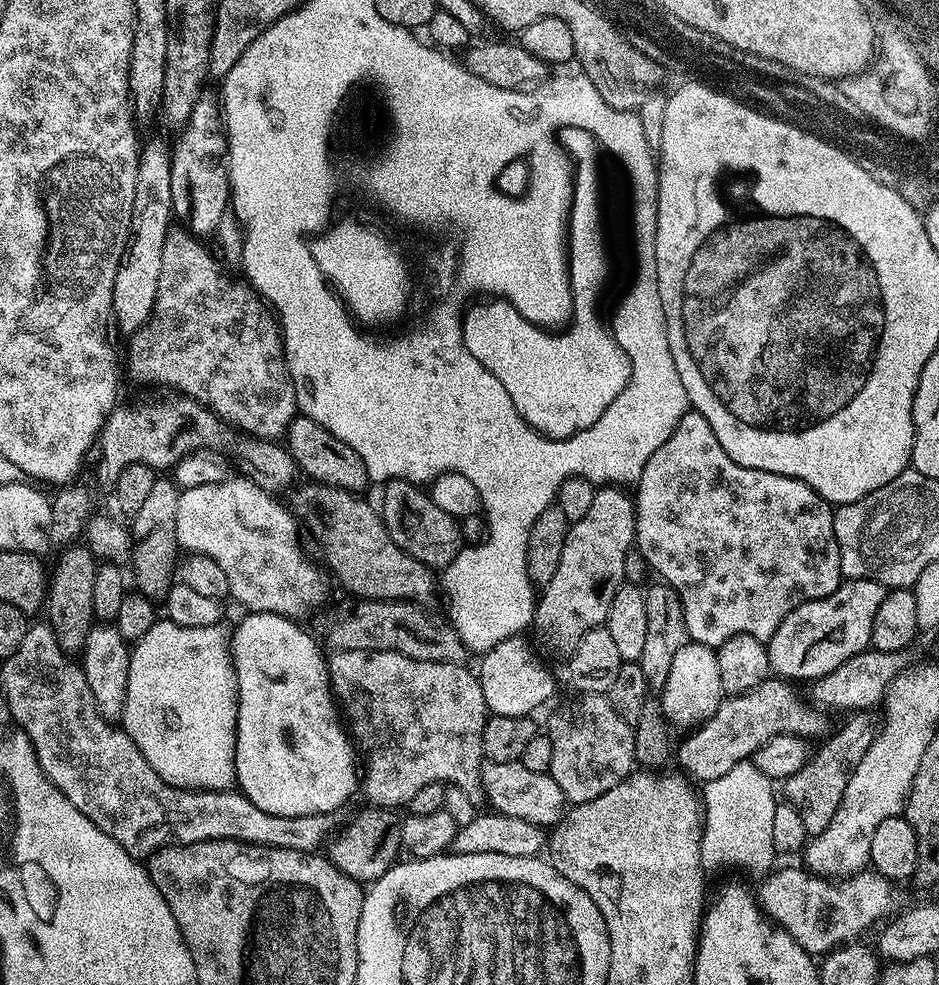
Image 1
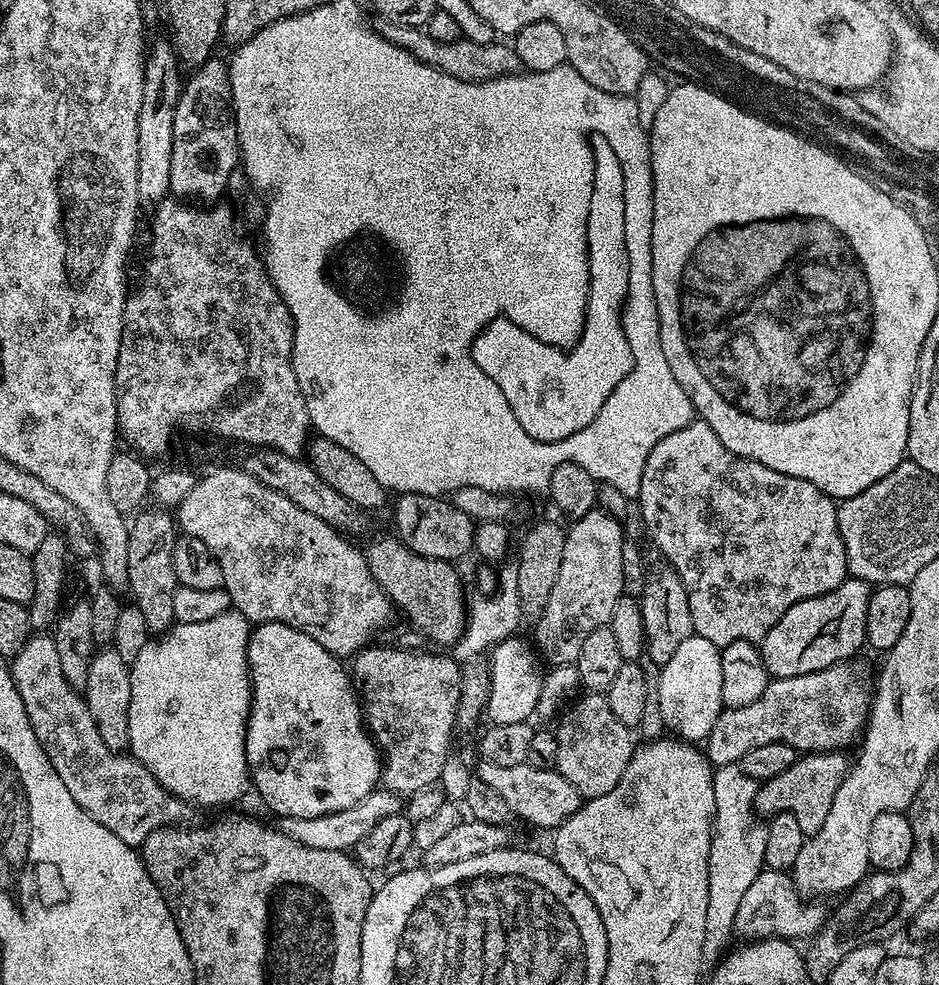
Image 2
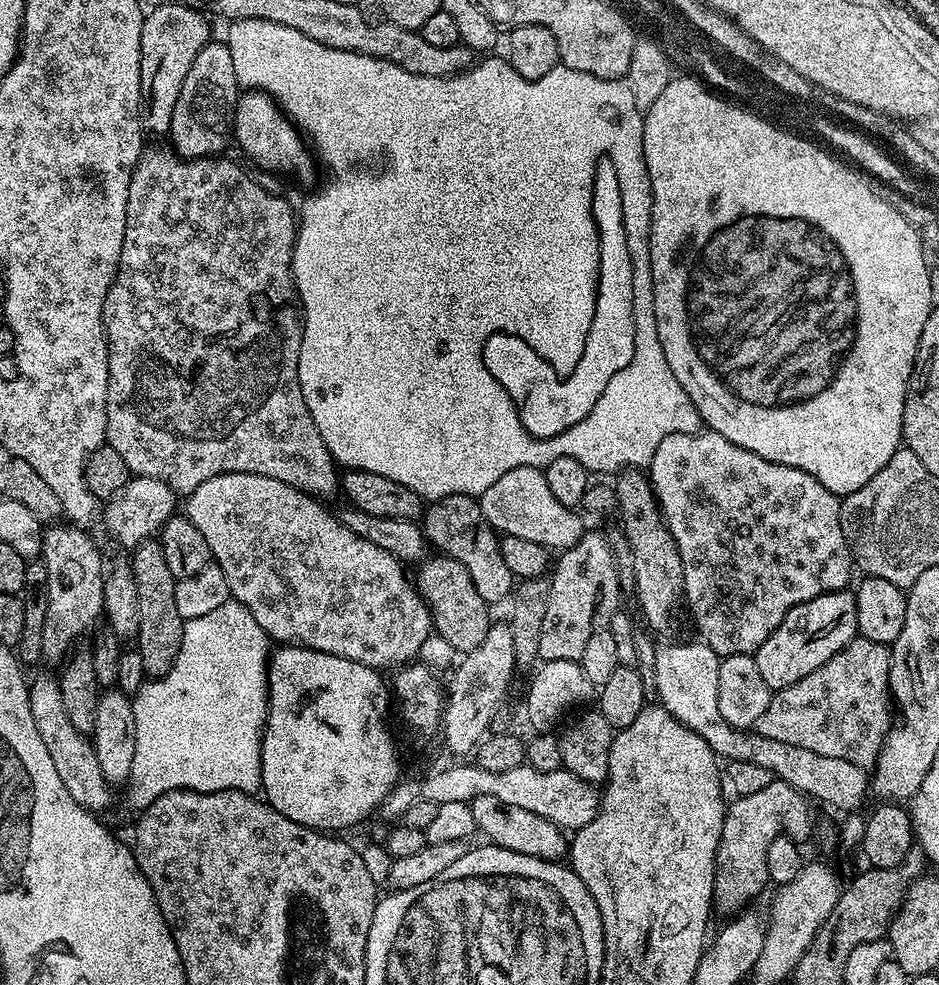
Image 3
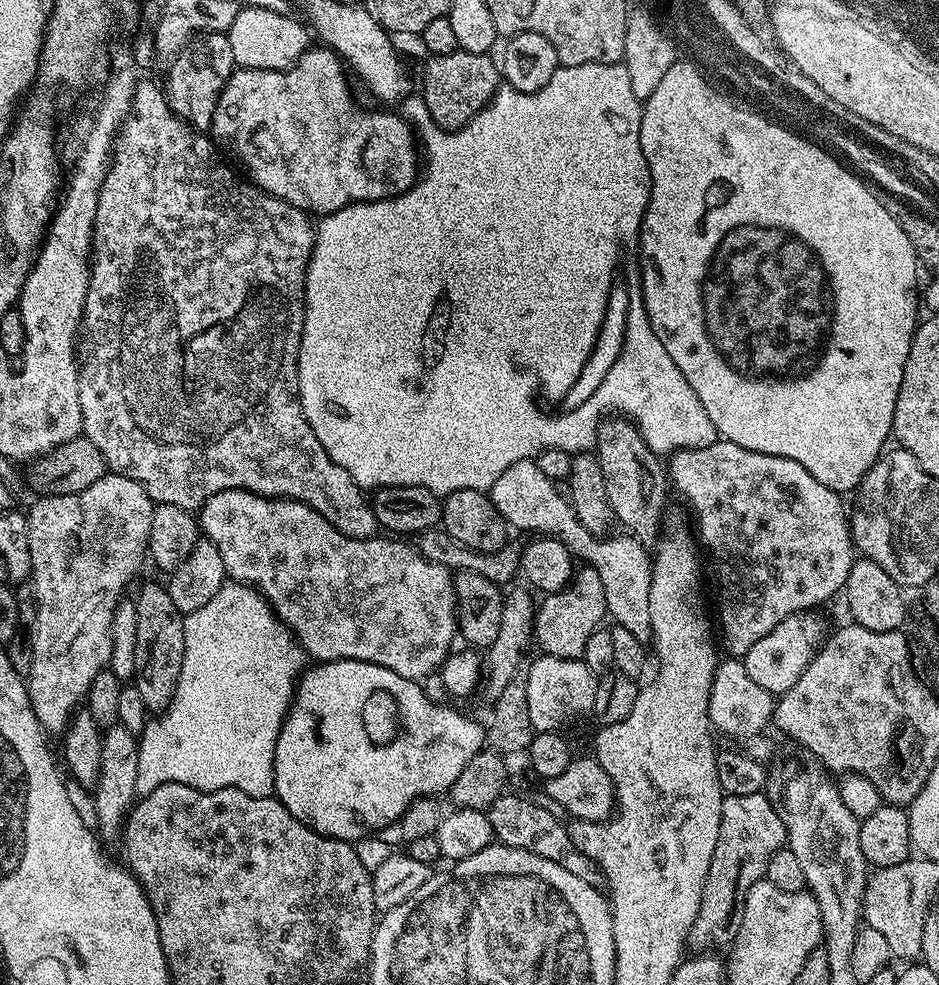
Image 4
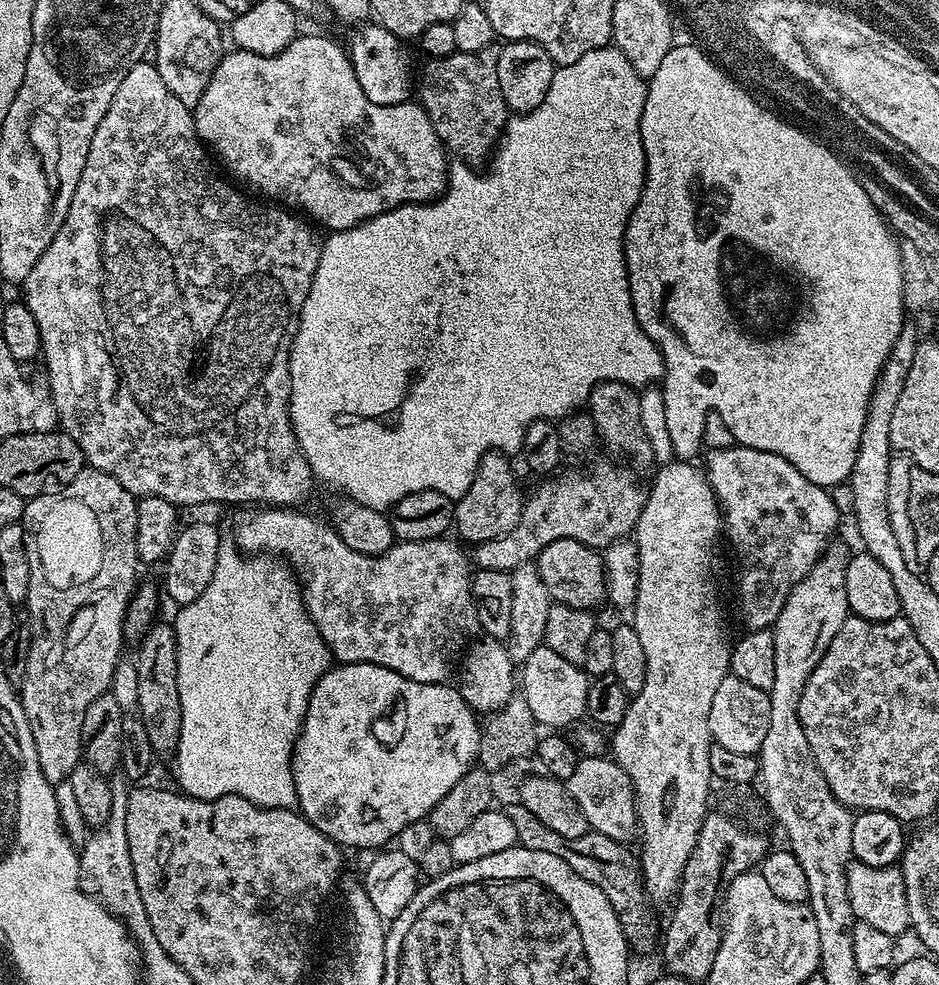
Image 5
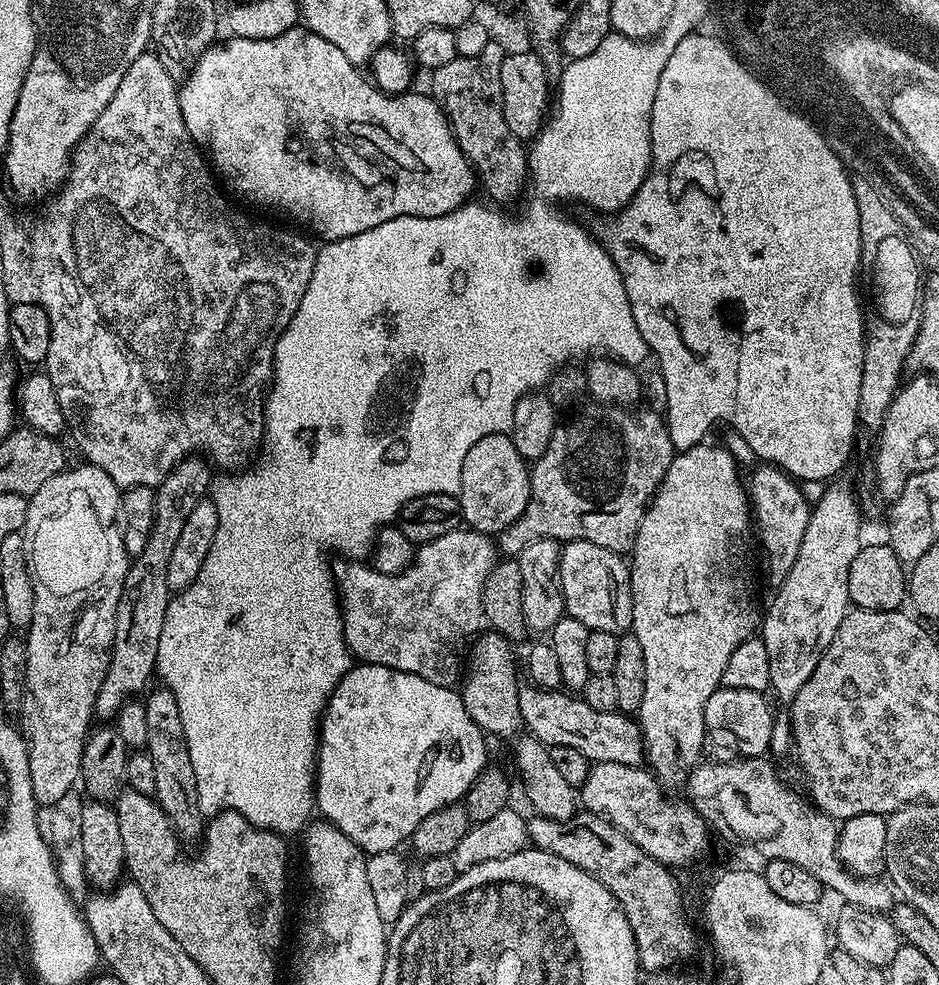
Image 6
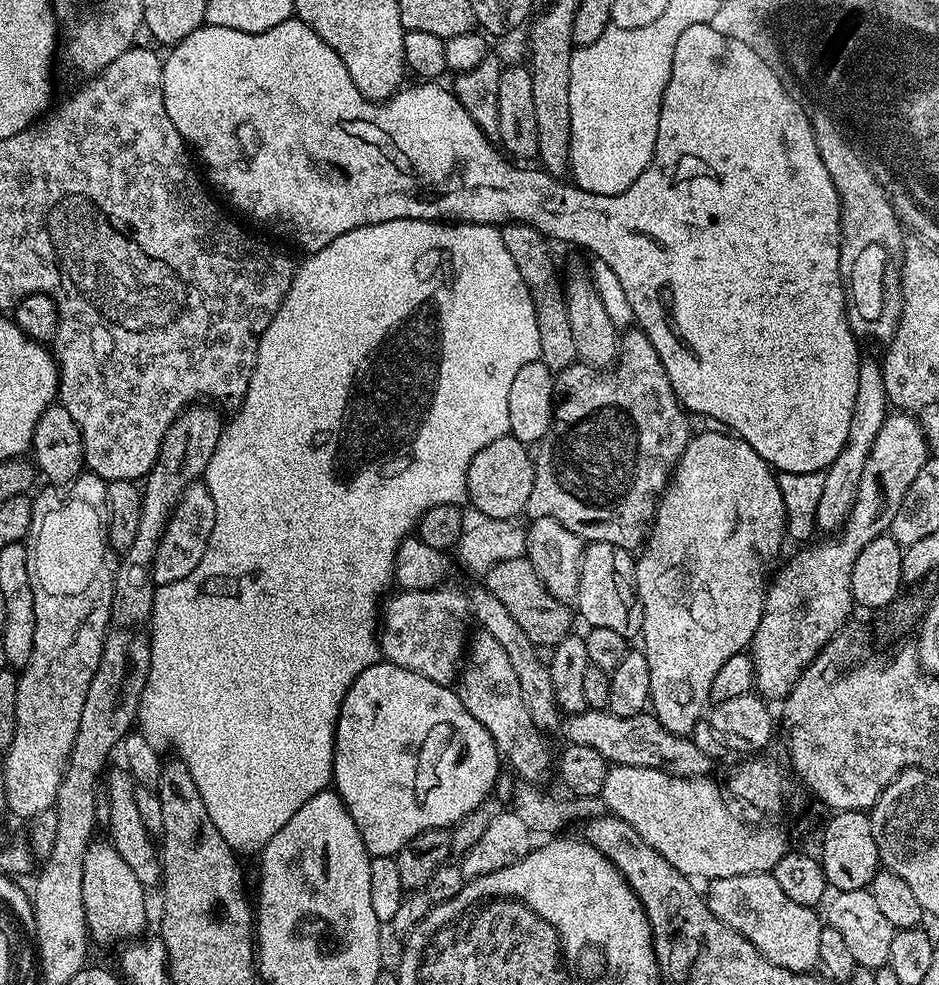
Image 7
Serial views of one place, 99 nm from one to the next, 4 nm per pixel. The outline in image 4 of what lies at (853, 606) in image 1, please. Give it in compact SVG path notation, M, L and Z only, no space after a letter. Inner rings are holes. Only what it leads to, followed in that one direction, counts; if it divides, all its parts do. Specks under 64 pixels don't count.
M809 610L786 618L778 622L778 626L774 626L774 630L766 634L766 638L758 638L758 642L750 646L750 650L742 658L746 674L750 674L750 678L754 678L758 686L762 686L762 690L779 698L786 690L790 690L790 686L794 686L794 682L798 682L798 678L802 678L806 666L810 666L810 662L820 651L820 645L826 639L824 620L820 614L819 611Z

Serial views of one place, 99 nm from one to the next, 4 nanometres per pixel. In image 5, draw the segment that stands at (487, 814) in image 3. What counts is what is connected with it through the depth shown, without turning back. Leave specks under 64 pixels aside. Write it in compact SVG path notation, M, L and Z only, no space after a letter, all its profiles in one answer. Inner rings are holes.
M513 802L506 808L510 822L514 822L514 832L516 842L519 847L530 850L542 850L546 854L554 854L570 866L586 882L596 884L602 894L614 906L614 914L618 914L618 922L624 931L624 937L628 939L629 949L633 953L648 952L658 944L658 928L656 932L656 920L652 917L653 905L644 886L644 873L640 867L640 862L635 851L627 848L627 843L615 840L609 836L603 836L601 832L589 830L584 836L567 840L562 834L550 830L549 826L544 826L519 802Z

